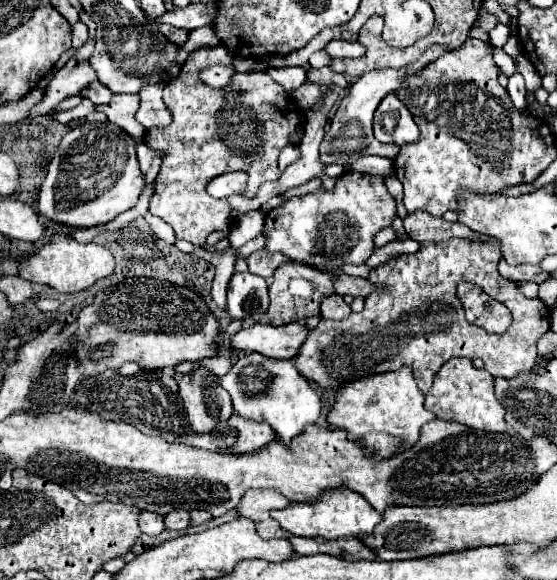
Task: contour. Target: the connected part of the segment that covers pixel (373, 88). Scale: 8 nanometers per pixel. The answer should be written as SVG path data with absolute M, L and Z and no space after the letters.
M431 44L425 52L421 52L421 56L417 60L413 60L411 64L407 66L401 66L401 68L381 68L381 70L369 70L365 74L359 76L359 80L351 86L349 90L349 96L343 98L339 110L335 112L333 120L331 120L331 130L325 134L323 142L321 142L321 162L323 164L349 164L349 162L355 162L359 160L361 156L367 156L367 154L375 154L375 156L385 156L385 158L395 158L399 153L401 147L396 144L381 144L375 140L373 136L373 112L377 110L379 102L399 90L409 78L409 74L417 74L419 70L423 70L427 64L435 62L441 54L449 52L449 48L445 44Z

